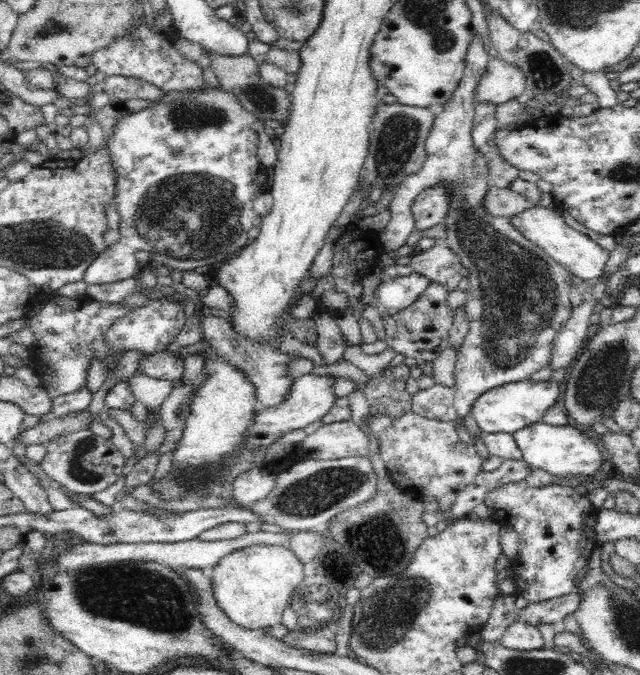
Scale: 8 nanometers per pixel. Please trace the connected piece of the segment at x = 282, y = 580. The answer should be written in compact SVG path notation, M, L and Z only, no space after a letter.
M255 545L236 550L221 558L212 568L211 584L216 604L230 621L248 630L263 629L280 623L284 610L291 604L294 588L302 585L303 565L295 553L283 545Z

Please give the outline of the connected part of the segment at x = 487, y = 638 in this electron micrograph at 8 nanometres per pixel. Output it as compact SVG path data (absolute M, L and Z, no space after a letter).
M500 593L494 601L494 606L486 624L477 632L483 642L498 641L506 627L516 621L519 607L516 606L514 595Z

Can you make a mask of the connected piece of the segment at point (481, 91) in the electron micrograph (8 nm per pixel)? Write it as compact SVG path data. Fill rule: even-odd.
M490 57L486 72L476 86L476 105L490 102L498 106L518 98L525 92L525 88L526 81L520 68L498 57Z

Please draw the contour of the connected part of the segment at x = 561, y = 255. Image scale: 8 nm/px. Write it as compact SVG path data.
M530 206L530 208L510 216L510 223L514 225L529 241L539 246L554 261L557 261L564 269L584 281L594 281L604 274L610 252L590 239L589 235L580 233L570 227L554 209Z

